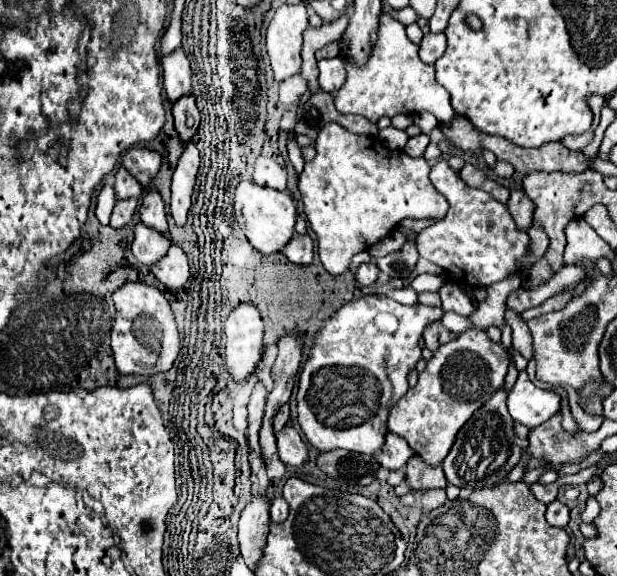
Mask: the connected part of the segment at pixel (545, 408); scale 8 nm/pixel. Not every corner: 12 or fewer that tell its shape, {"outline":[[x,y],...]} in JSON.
{"outline":[[521,371],[507,395],[509,415],[535,429],[561,409],[561,395]]}

